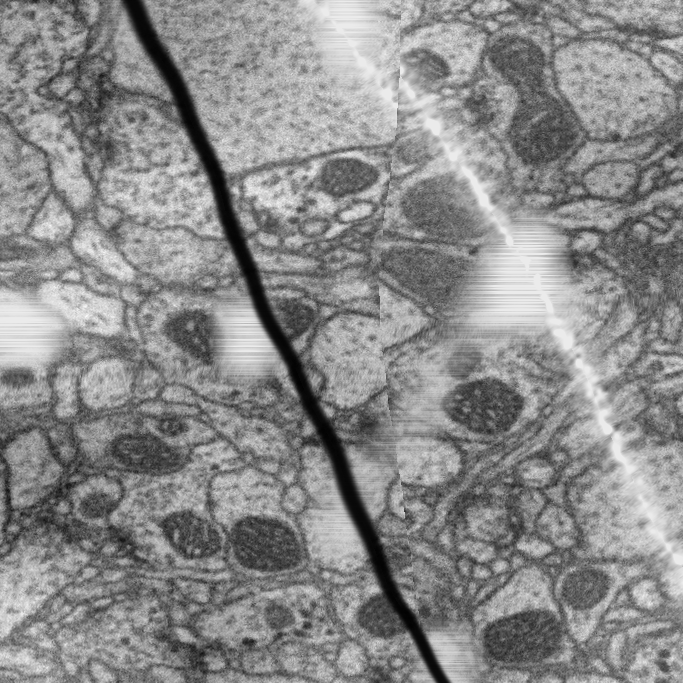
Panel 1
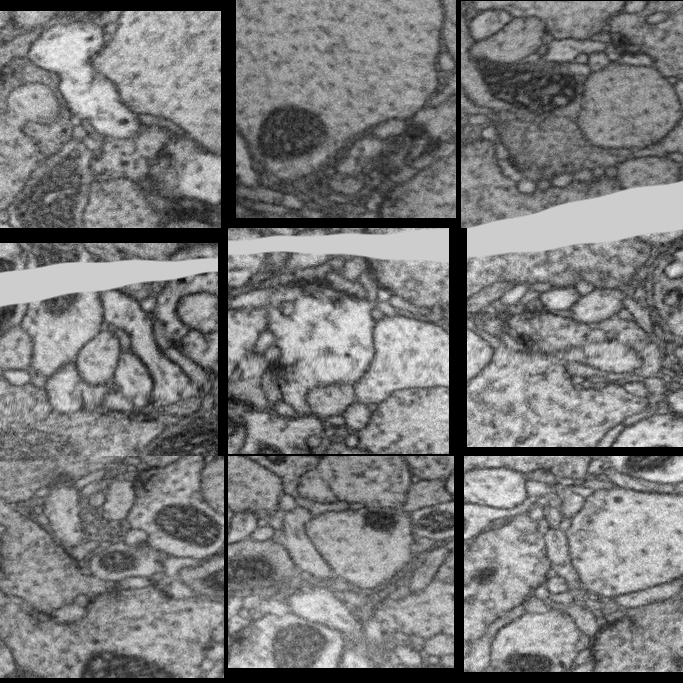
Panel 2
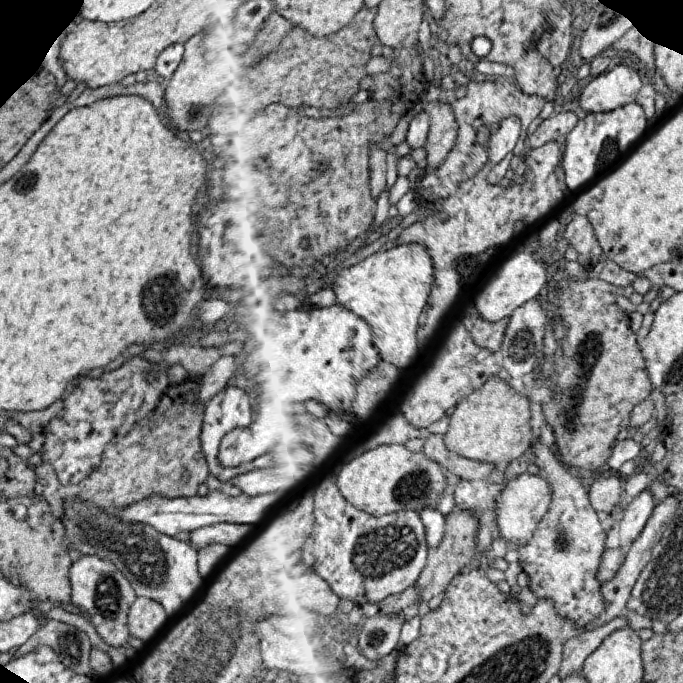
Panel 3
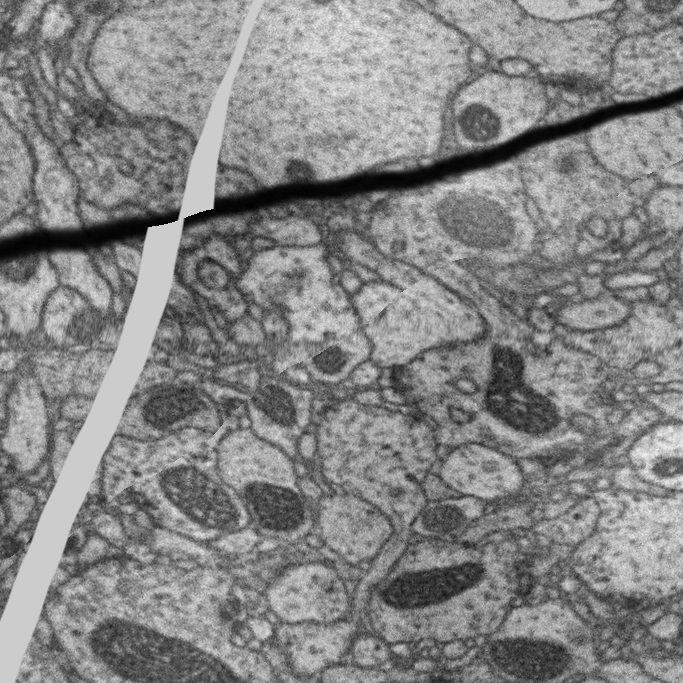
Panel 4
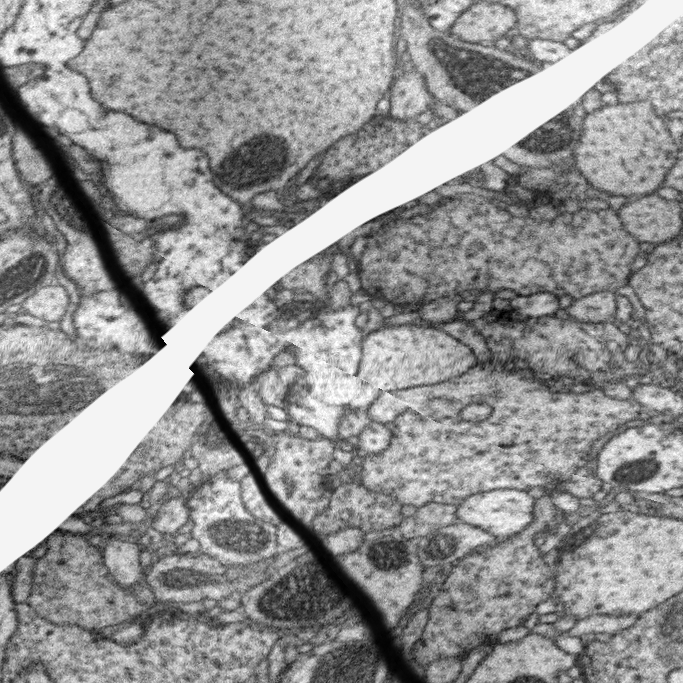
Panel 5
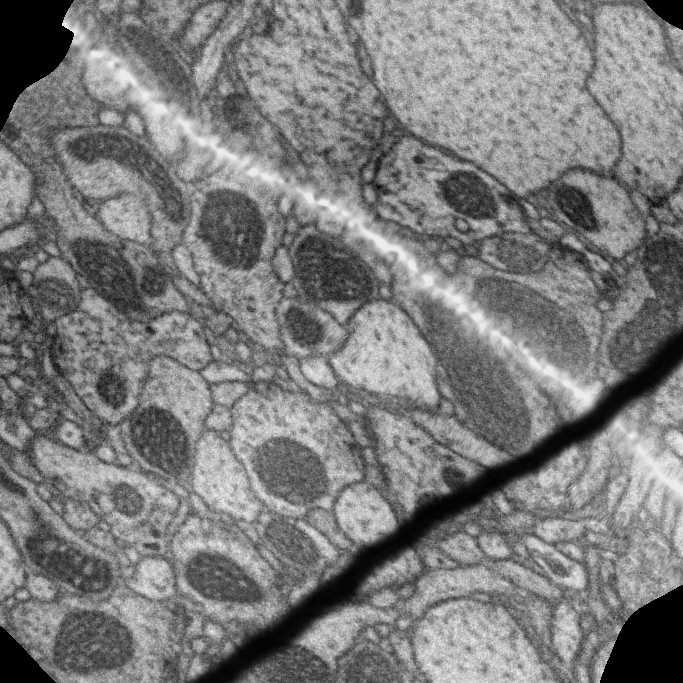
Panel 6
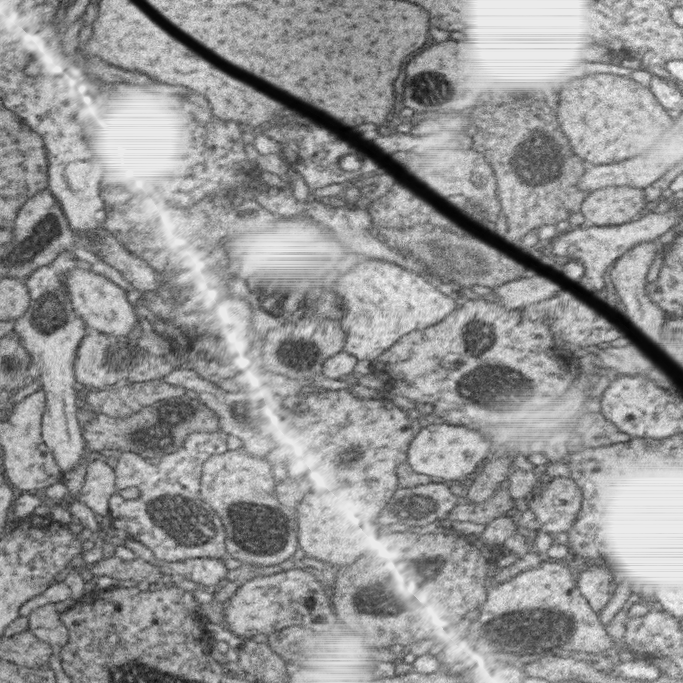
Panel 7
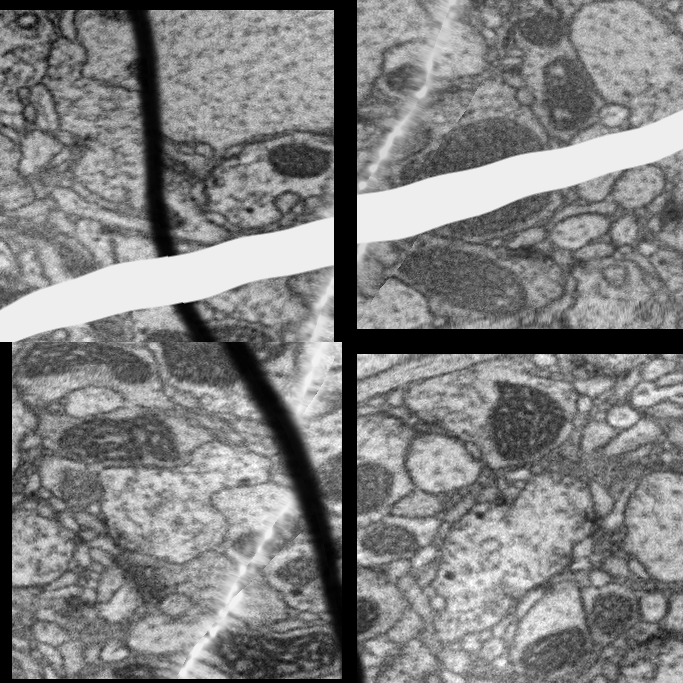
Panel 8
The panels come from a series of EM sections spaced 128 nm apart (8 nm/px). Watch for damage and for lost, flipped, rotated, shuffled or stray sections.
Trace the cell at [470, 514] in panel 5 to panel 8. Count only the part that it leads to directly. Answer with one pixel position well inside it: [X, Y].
[438, 463]

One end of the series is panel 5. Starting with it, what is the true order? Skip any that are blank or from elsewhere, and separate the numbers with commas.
5, 2, 3, 4, 7, 1, 6, 8

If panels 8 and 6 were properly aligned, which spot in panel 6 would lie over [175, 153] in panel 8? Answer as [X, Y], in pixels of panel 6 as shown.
[380, 110]

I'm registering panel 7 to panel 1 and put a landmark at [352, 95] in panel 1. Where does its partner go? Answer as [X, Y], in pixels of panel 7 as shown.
[342, 71]

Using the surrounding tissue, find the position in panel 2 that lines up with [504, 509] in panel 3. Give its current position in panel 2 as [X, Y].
[285, 584]

